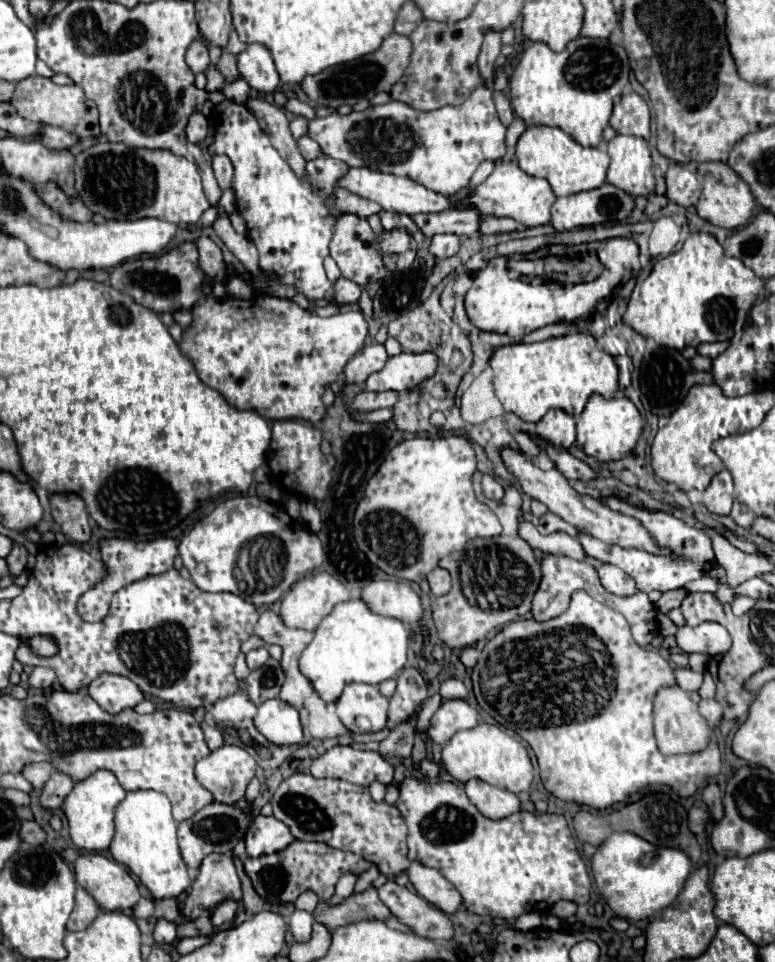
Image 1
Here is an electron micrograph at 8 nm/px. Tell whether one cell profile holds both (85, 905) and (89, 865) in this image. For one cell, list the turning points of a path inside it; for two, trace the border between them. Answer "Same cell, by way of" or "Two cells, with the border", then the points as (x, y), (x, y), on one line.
Two cells, with the border (77, 886), (80, 886), (82, 887), (82, 889), (85, 889), (94, 898), (94, 901), (96, 901), (96, 903), (99, 905), (100, 911)

